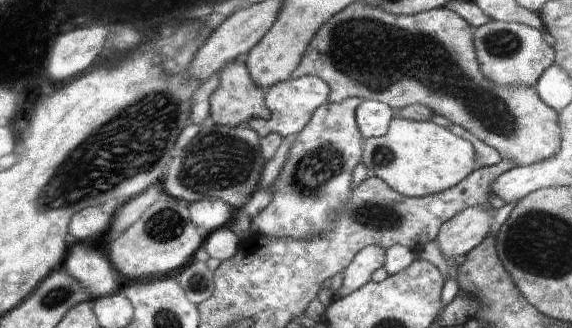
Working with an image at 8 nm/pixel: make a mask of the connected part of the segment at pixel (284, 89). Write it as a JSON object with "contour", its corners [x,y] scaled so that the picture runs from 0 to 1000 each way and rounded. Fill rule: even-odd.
{"contour":[[[547,229],[507,238],[498,250],[484,253],[463,284],[465,320],[476,357],[470,366],[442,372],[435,390],[446,399],[455,424],[477,405],[491,421],[524,409],[545,366],[551,341],[573,311],[575,290],[579,290],[575,259]]]}

